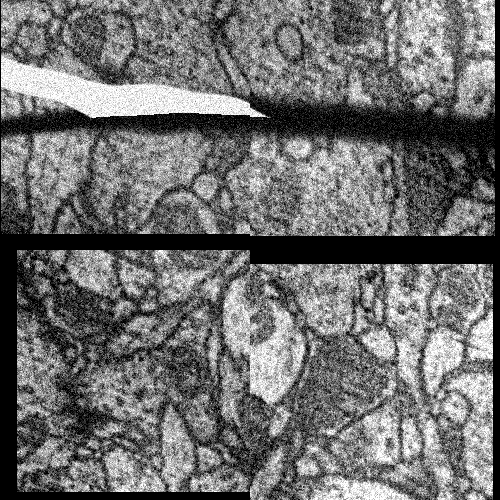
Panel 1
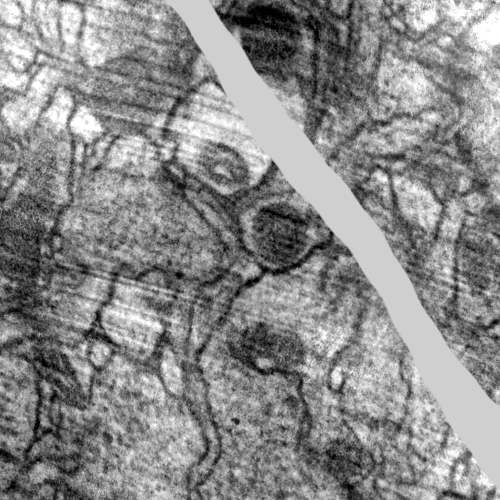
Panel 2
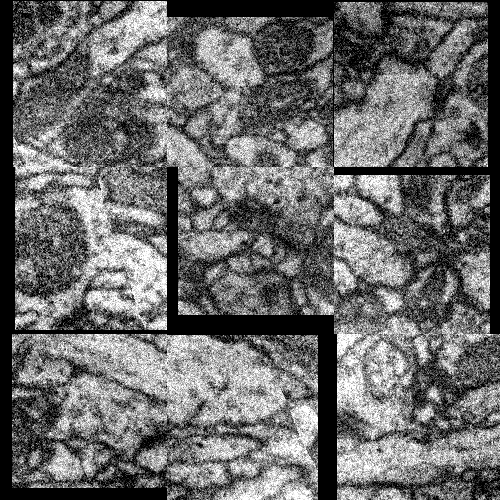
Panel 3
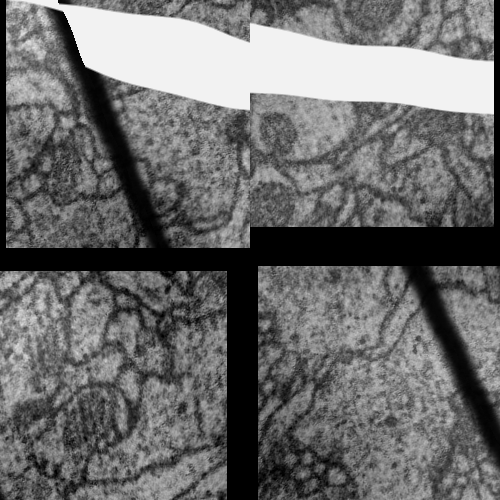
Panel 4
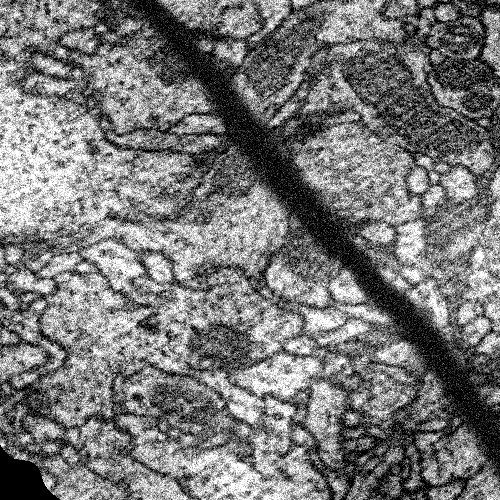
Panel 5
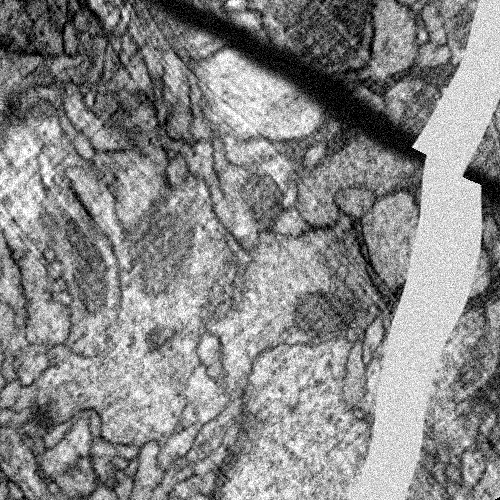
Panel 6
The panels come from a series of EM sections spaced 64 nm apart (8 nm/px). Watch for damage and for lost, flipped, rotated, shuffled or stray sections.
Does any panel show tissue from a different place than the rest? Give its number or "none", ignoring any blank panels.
3

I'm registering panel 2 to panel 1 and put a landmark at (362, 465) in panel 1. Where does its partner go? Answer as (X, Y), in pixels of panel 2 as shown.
(128, 10)

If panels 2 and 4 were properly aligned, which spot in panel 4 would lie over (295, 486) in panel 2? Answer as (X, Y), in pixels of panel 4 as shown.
(407, 424)

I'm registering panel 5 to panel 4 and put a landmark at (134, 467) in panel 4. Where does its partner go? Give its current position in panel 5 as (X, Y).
(162, 463)

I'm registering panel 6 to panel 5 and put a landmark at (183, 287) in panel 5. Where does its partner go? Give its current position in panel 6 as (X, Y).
(199, 318)

